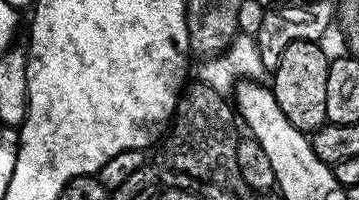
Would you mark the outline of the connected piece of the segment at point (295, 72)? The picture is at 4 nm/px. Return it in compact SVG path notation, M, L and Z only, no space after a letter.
M297 41L291 43L280 55L280 63L272 71L274 85L272 92L276 103L280 103L280 111L284 111L284 119L292 123L299 132L310 135L319 129L326 120L328 107L328 67L331 58L326 57L323 46L317 41Z

